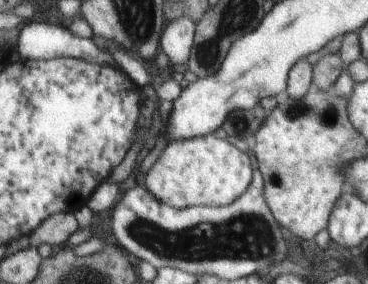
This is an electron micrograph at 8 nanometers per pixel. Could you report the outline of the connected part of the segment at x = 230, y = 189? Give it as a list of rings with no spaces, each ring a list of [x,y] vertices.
[[[219,134],[206,135],[204,138],[169,142],[160,152],[155,163],[145,175],[146,189],[157,199],[175,209],[191,206],[226,206],[233,203],[252,182],[253,167],[247,153],[229,144],[227,137]]]

